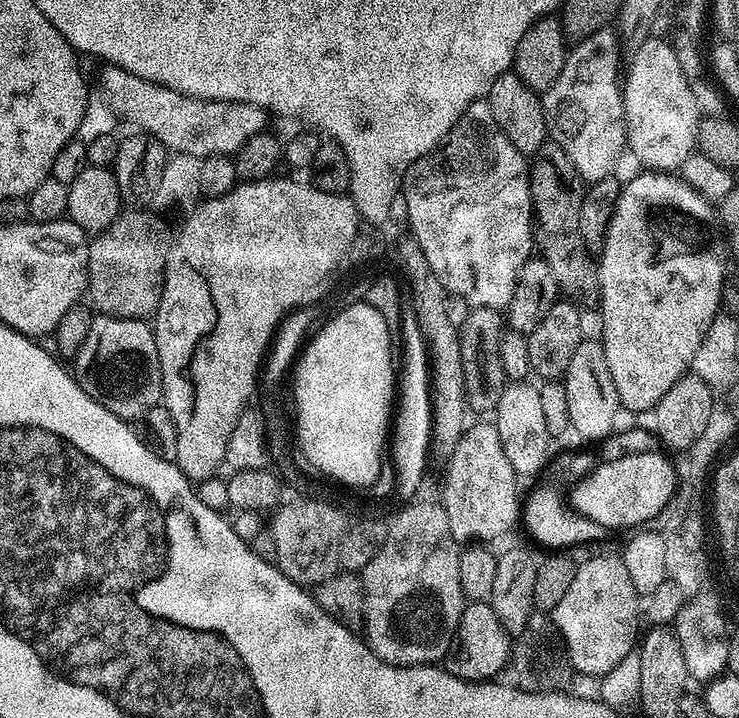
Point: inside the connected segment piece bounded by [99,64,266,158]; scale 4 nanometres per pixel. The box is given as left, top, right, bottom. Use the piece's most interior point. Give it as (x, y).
(187, 126)

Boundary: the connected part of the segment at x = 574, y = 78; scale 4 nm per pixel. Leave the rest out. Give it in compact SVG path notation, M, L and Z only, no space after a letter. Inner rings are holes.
M608 26L599 28L593 36L579 41L569 51L562 66L562 74L558 74L554 86L550 86L550 90L543 93L542 96L544 117L548 127L548 140L564 151L566 158L570 158L581 181L587 182L589 185L609 179L615 173L612 171L615 170L616 163L620 160L620 151L623 153L626 148L620 50L622 51L622 48L618 43L617 33Z

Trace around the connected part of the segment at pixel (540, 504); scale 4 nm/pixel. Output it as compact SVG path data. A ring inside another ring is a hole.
M560 452L551 457L546 468L548 480L541 479L536 489L522 500L522 528L541 544L544 550L572 550L575 544L588 544L591 540L600 540L606 536L606 529L583 518L572 520L548 520L548 508L552 508L560 500L560 494L581 477L587 476L598 463L598 457L592 452Z

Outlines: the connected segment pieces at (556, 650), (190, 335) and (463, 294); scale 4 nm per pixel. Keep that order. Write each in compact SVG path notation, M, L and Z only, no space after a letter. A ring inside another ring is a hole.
M533 611L528 625L515 637L512 653L499 674L499 683L523 692L566 692L573 687L572 676L574 669L555 619L543 612Z
M249 180L237 183L226 194L207 197L203 202L197 203L192 213L184 220L180 233L175 233L171 241L168 257L166 258L166 270L164 271L164 289L160 304L154 313L154 331L156 334L156 349L158 350L158 362L160 363L160 390L162 403L170 410L170 418L174 418L174 426L178 430L178 442L174 463L182 470L187 480L199 482L208 480L217 475L224 464L226 454L226 442L230 440L230 430L234 428L234 422L244 411L246 402L253 399L258 388L258 373L262 368L262 361L276 335L281 320L288 315L291 309L301 308L311 302L311 295L322 282L324 272L332 269L336 264L336 256L344 252L346 246L354 240L354 236L362 227L362 217L356 210L356 203L351 195L326 194L318 190L311 183L299 184L296 180Z
M487 99L475 100L466 109L462 119L456 123L448 133L443 144L435 152L429 152L422 159L414 161L408 167L408 173L404 176L402 189L402 208L408 211L408 224L411 239L422 250L426 262L430 262L430 270L438 274L438 282L453 296L460 296L472 308L507 309L510 298L514 294L514 286L518 282L518 270L533 255L534 252L534 217L532 214L532 199L530 198L530 182L528 181L529 161L518 150L514 150L514 142L498 130L498 122L494 122L494 114L490 114L490 106Z

